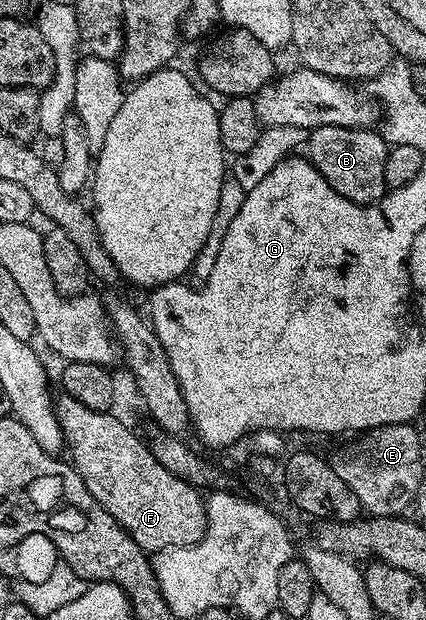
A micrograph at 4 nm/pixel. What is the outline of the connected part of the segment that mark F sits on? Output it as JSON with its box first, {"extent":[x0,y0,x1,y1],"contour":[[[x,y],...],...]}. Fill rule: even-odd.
{"extent":[54,395,206,549],"contour":[[[65,395],[55,400],[54,410],[68,453],[70,449],[69,460],[80,479],[84,479],[84,487],[88,487],[92,499],[96,499],[96,503],[100,503],[100,507],[104,507],[104,511],[108,511],[108,515],[112,515],[112,519],[116,519],[116,523],[132,535],[141,549],[185,549],[198,544],[206,534],[206,503],[195,486],[165,469],[154,457],[149,444],[145,440],[142,442],[120,418],[114,417],[113,412],[92,411],[92,407],[84,407],[84,403],[76,403],[76,399]]]}

